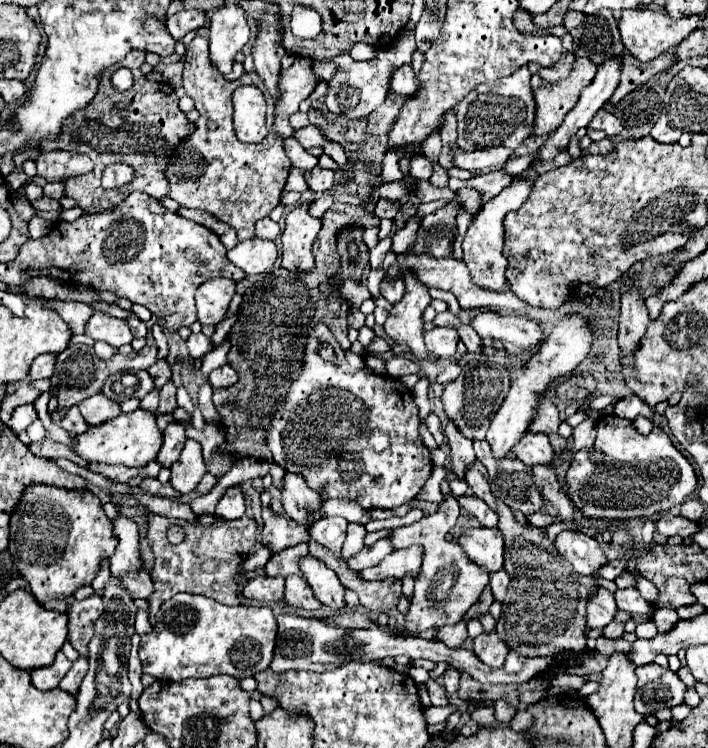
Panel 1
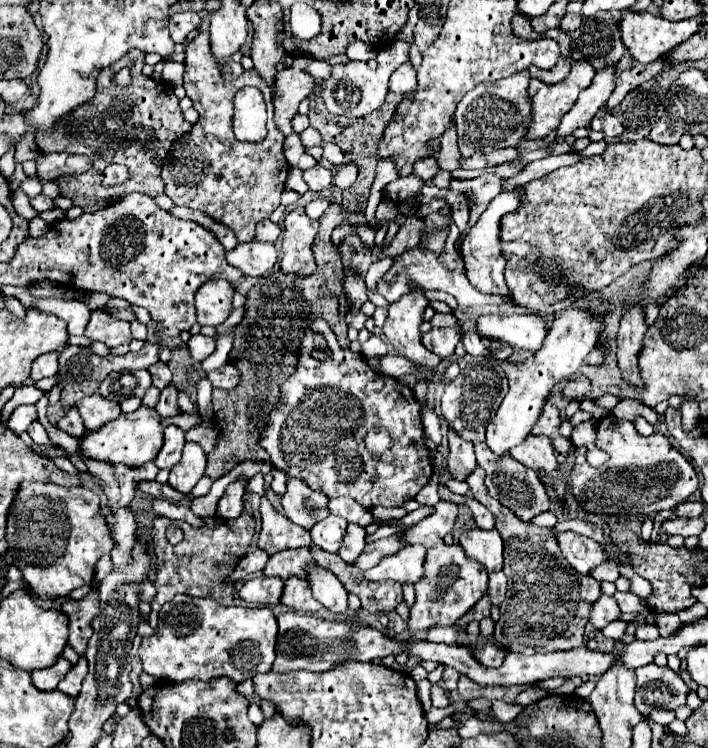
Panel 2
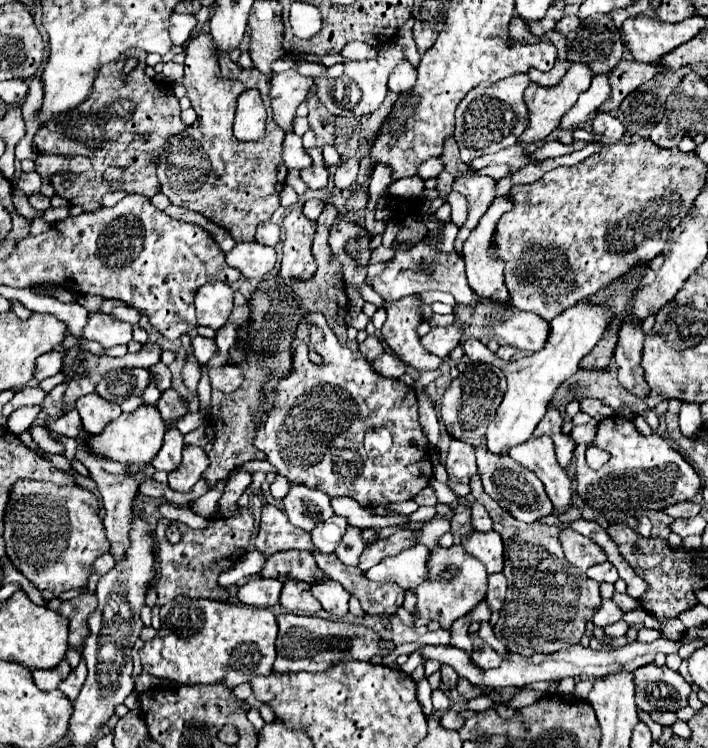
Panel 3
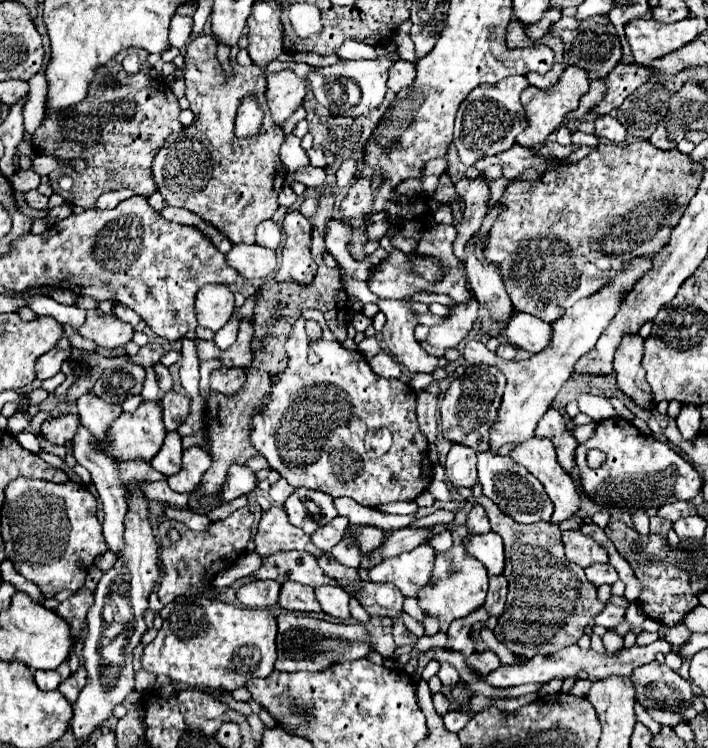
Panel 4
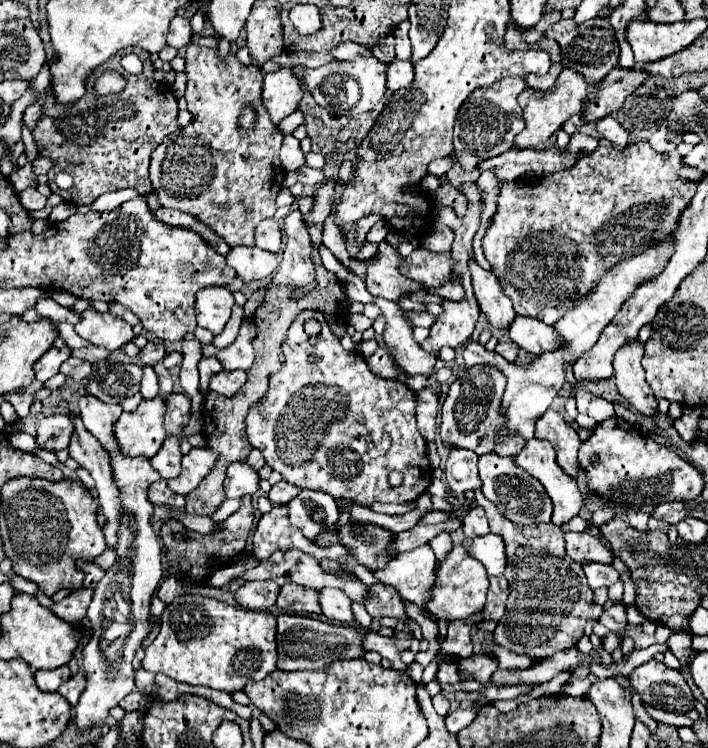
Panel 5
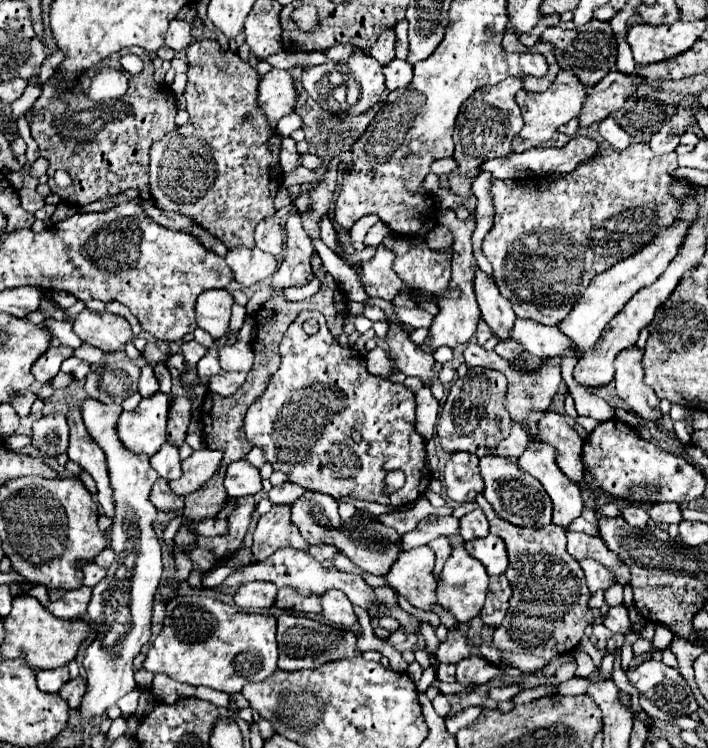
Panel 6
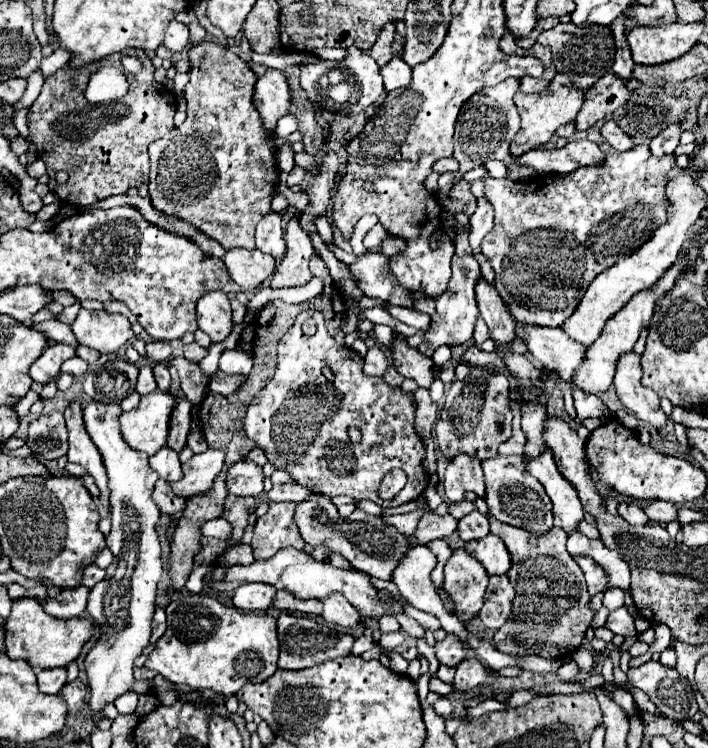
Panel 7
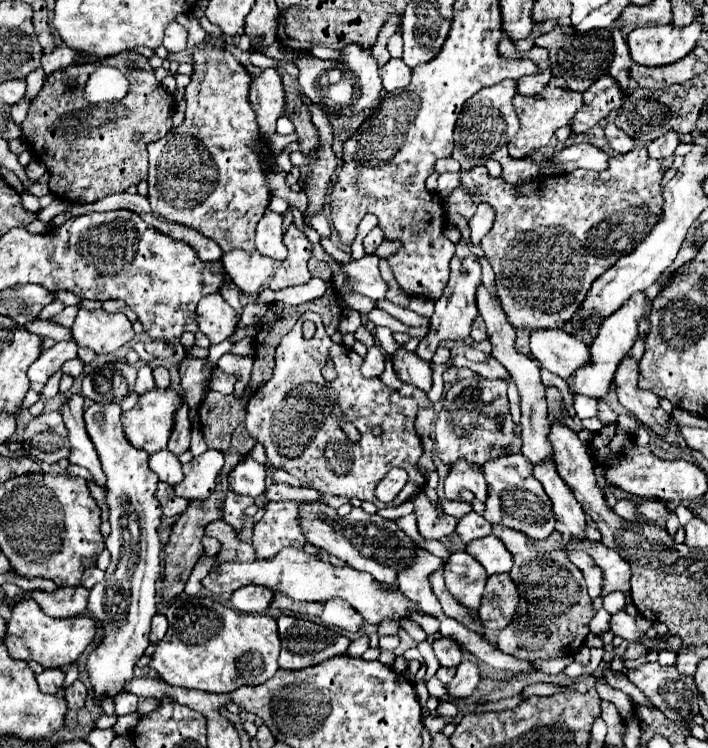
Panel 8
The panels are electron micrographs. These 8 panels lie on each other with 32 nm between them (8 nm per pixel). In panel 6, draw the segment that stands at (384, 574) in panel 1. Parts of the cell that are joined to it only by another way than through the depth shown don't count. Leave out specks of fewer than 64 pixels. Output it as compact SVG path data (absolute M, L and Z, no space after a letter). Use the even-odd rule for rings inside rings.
M420 546L410 552L402 552L396 564L390 568L386 582L394 586L412 606L438 614L446 630L458 630L460 622L436 608L436 582L432 578L434 552L430 546Z

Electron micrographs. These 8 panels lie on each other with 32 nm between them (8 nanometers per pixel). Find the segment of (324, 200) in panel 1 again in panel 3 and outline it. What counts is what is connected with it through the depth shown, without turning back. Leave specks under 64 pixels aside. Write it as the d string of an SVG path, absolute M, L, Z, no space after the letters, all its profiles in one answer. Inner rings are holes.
M310 198L310 200L306 200L304 206L302 206L302 212L304 212L306 218L316 220L318 214L322 212L322 200L318 200L318 198Z

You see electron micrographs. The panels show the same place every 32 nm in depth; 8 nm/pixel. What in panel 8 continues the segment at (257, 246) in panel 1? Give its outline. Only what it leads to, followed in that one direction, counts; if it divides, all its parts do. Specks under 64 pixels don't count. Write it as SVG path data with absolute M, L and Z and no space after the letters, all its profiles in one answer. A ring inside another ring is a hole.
M230 250L226 256L222 256L222 264L226 274L230 274L232 282L244 294L256 294L274 274L274 262L260 252Z

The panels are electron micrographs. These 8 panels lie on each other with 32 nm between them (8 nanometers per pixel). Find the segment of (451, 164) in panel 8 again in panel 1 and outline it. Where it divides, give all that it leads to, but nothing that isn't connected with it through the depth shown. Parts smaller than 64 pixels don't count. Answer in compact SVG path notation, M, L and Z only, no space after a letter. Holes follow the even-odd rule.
M414 156L410 164L410 176L418 180L428 180L432 176L432 160L426 156Z

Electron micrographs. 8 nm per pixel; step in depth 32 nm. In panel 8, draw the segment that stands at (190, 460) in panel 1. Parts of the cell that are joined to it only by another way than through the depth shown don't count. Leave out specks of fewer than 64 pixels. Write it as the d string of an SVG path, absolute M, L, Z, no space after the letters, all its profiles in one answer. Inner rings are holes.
M206 450L202 456L184 464L184 480L174 486L174 494L186 500L206 500L216 484L216 476L224 466L220 450Z

